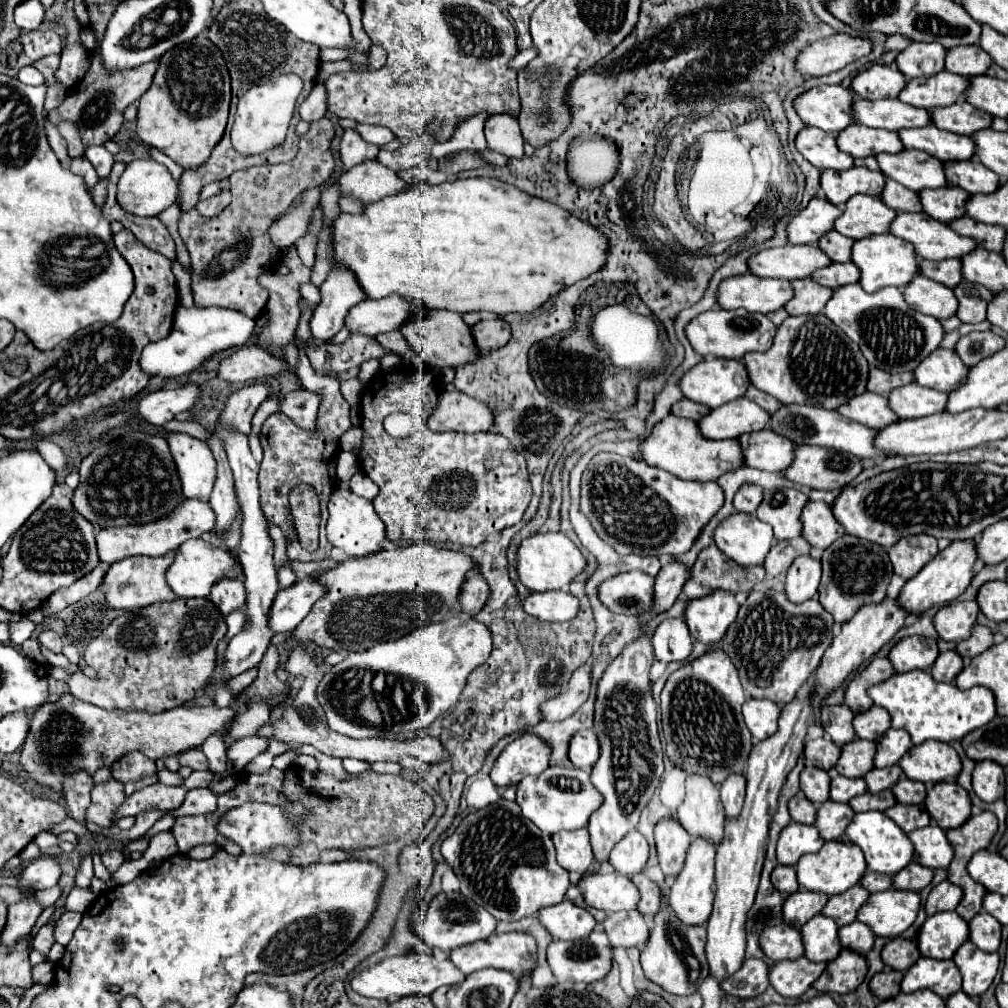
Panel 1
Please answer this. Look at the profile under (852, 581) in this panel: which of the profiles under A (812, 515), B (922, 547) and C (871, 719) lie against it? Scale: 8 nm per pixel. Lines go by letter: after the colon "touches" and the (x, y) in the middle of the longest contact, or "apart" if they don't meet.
A: touches (834, 541)
B: touches (890, 561)
C: apart

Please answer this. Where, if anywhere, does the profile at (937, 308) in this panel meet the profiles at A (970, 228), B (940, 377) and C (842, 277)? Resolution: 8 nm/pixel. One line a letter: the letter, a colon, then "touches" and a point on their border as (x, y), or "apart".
A: apart
B: apart
C: apart

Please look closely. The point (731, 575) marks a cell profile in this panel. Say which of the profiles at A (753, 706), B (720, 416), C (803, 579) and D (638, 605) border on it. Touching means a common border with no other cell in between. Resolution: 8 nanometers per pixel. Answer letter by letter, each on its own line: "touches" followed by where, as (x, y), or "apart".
A: apart
B: apart
C: apart
D: apart

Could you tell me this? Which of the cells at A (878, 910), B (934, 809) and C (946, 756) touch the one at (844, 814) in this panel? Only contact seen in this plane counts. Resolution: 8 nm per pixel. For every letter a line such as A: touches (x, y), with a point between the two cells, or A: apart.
A: apart
B: apart
C: apart

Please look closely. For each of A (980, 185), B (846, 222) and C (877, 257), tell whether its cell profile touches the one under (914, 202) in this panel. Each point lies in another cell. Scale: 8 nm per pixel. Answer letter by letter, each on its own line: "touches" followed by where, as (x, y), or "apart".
A: apart
B: touches (888, 205)
C: apart

